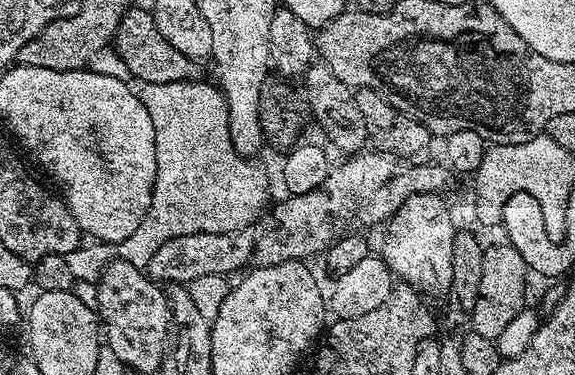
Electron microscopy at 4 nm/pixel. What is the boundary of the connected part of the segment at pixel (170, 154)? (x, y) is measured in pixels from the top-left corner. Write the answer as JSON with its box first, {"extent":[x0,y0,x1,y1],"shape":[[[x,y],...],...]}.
{"extent":[115,82,269,268],"shape":[[[201,82],[147,83],[140,88],[155,129],[155,185],[147,217],[127,241],[115,247],[116,258],[136,267],[148,268],[159,245],[171,241],[171,237],[239,231],[256,224],[266,210],[269,187],[264,173],[256,171],[249,164],[252,162],[231,145],[225,96],[212,82]]]}

